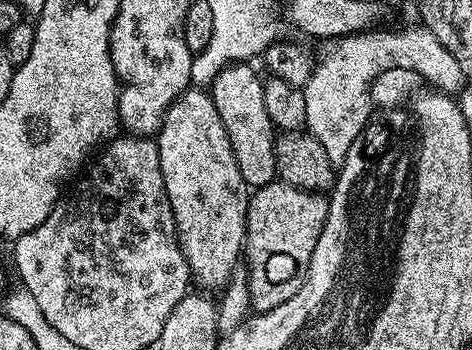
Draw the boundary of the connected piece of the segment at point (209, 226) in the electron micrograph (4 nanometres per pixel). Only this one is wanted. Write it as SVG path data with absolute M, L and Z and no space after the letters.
M197 86L186 90L167 110L161 131L156 133L155 139L159 150L159 166L165 176L165 189L177 223L177 237L181 242L181 252L189 263L190 273L195 277L196 283L198 280L202 284L202 289L224 289L235 275L233 267L236 266L237 259L240 256L242 259L243 256L245 212L249 209L251 192L241 178L225 123L219 110L215 110L212 95Z

